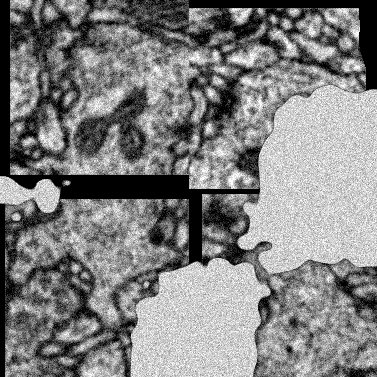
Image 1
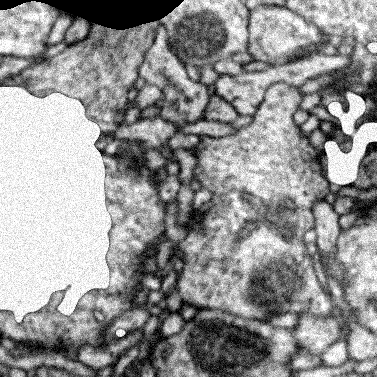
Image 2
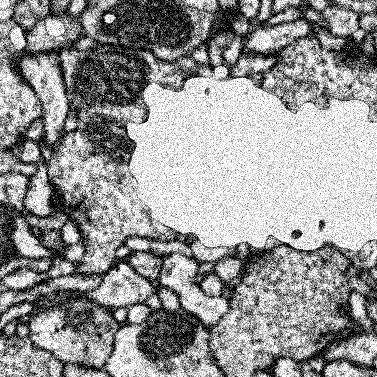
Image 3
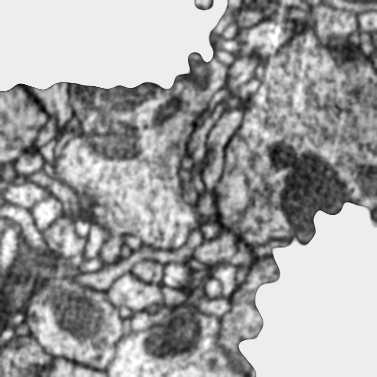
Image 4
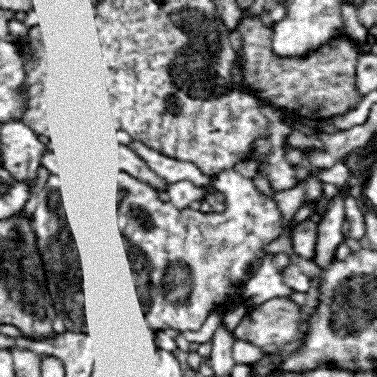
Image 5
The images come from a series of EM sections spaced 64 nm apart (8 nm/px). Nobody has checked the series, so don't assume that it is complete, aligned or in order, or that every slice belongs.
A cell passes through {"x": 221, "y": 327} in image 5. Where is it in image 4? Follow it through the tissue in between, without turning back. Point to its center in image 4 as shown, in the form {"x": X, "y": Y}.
{"x": 26, "y": 195}

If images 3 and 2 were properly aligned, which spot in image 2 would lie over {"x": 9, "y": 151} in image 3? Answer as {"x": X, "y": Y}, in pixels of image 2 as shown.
{"x": 365, "y": 206}

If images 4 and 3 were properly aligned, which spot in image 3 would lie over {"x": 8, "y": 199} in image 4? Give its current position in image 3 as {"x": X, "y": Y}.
{"x": 0, "y": 192}

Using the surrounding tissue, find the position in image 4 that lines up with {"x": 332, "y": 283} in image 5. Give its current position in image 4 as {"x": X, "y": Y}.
{"x": 99, "y": 290}

